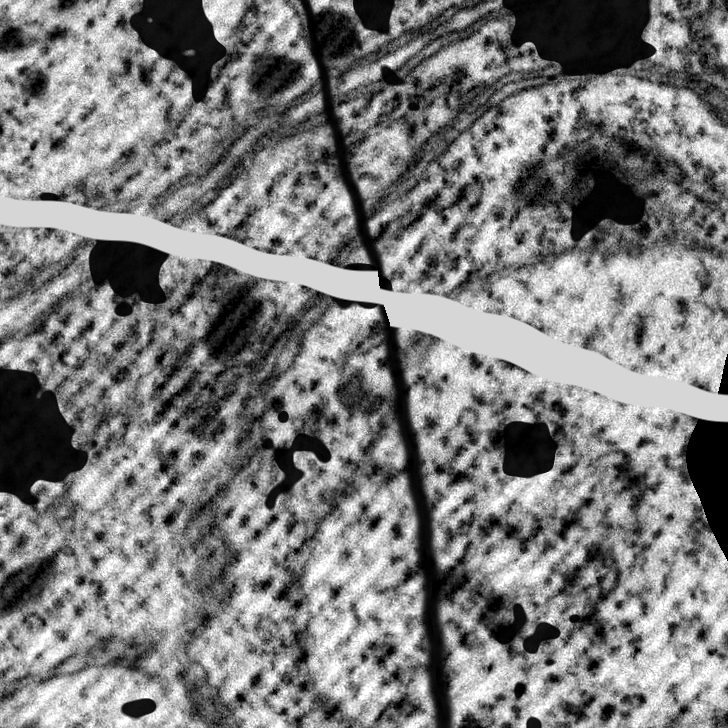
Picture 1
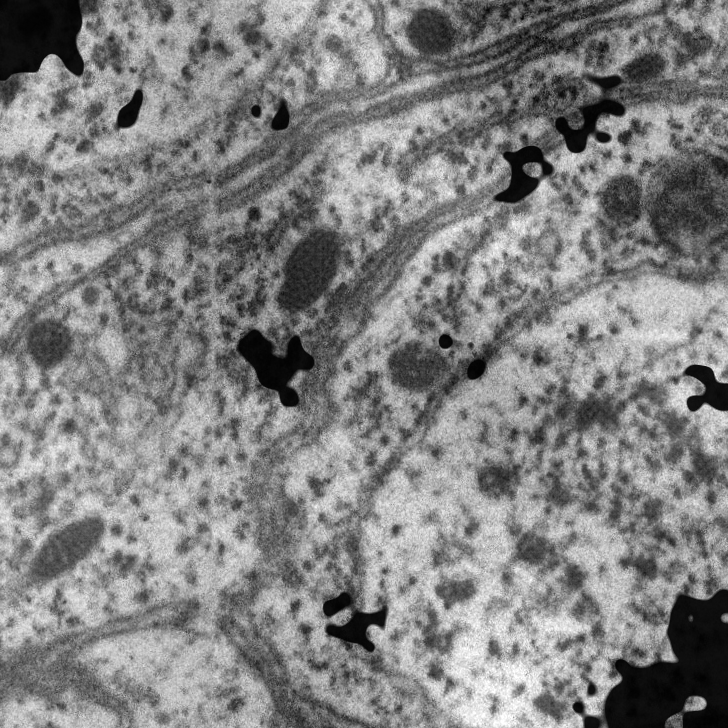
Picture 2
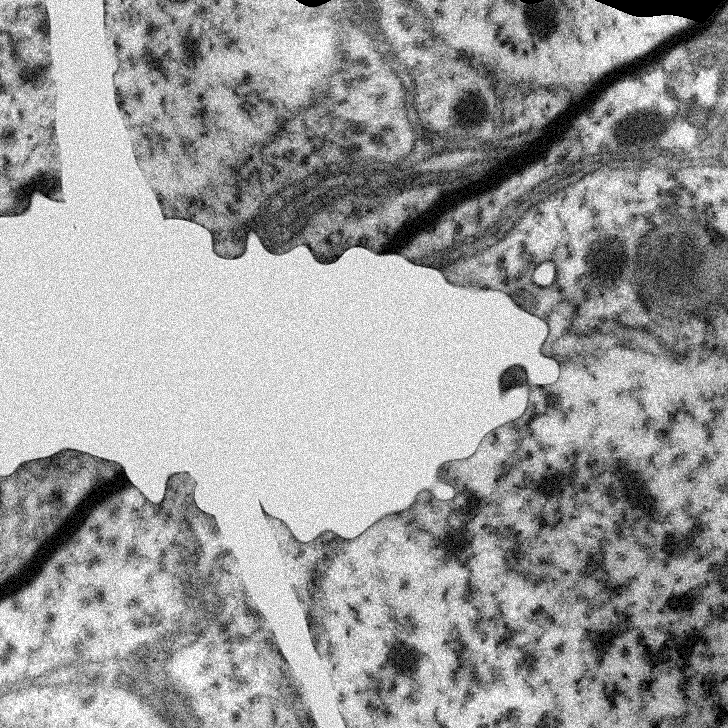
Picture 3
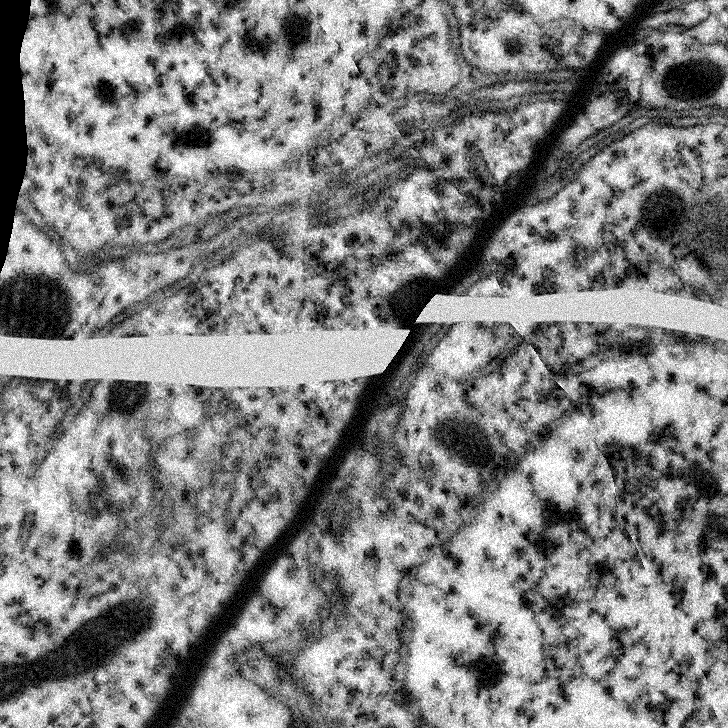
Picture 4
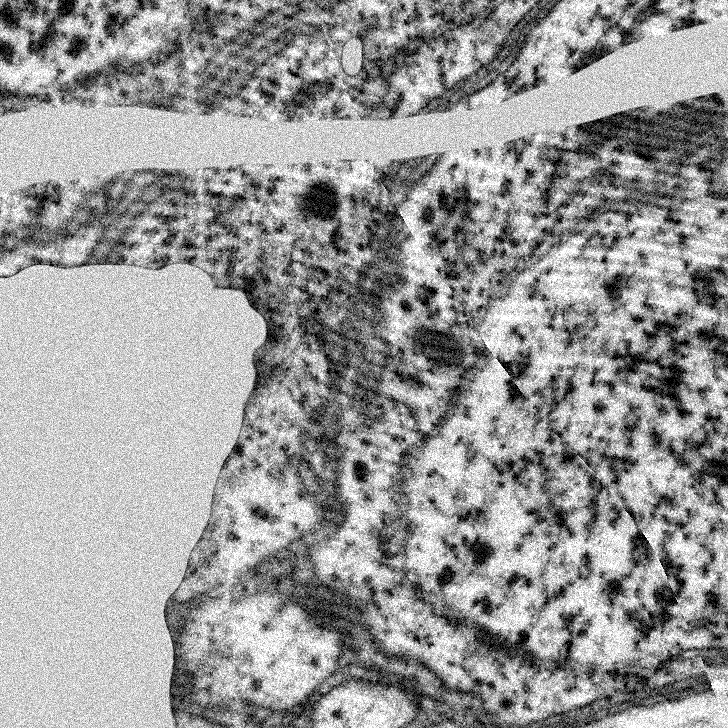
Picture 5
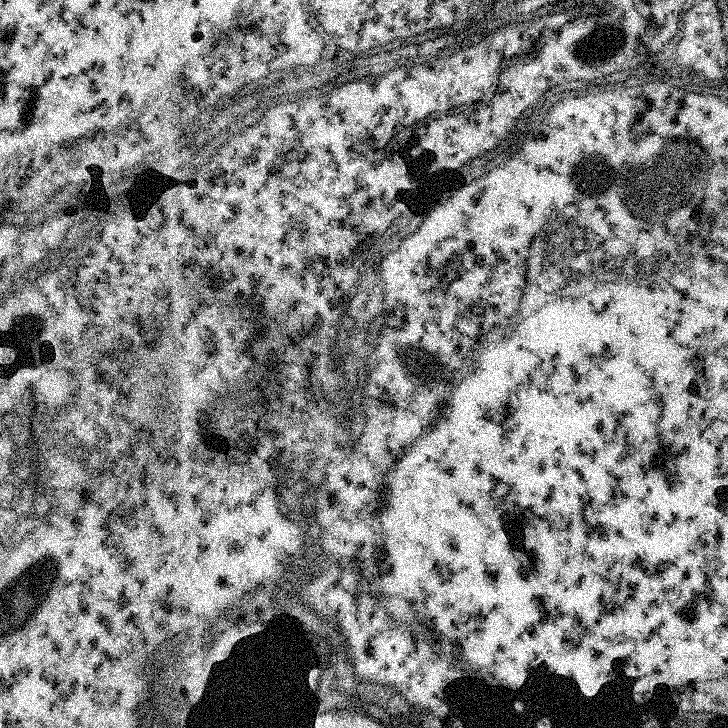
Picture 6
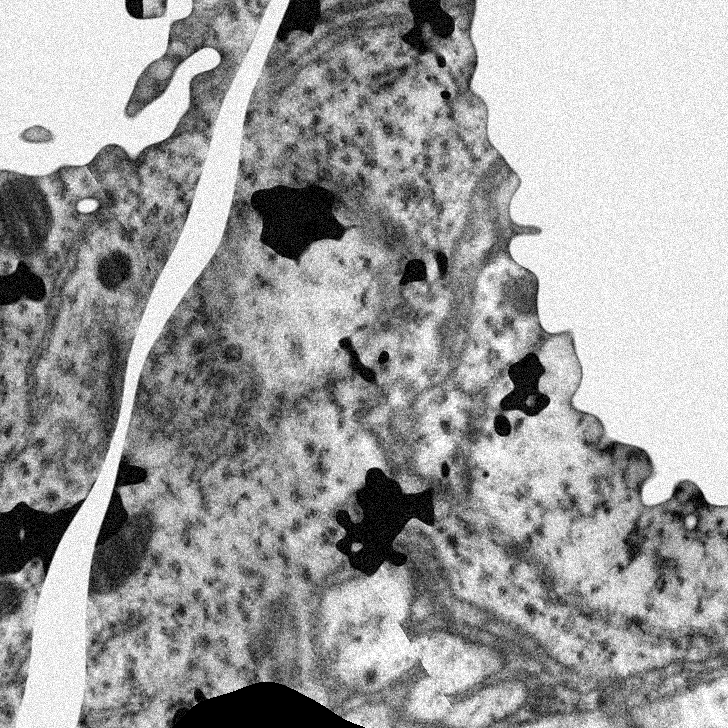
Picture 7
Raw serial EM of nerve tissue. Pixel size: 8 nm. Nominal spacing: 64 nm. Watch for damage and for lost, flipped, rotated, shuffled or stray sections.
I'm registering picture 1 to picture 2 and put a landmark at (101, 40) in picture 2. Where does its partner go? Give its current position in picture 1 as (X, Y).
(22, 75)

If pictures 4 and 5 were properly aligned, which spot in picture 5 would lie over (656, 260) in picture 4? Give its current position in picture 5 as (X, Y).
(598, 162)

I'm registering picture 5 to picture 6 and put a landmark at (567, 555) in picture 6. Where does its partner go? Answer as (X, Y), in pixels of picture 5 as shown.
(599, 513)

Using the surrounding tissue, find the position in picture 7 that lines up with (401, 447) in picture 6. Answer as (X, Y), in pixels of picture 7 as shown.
(486, 374)

